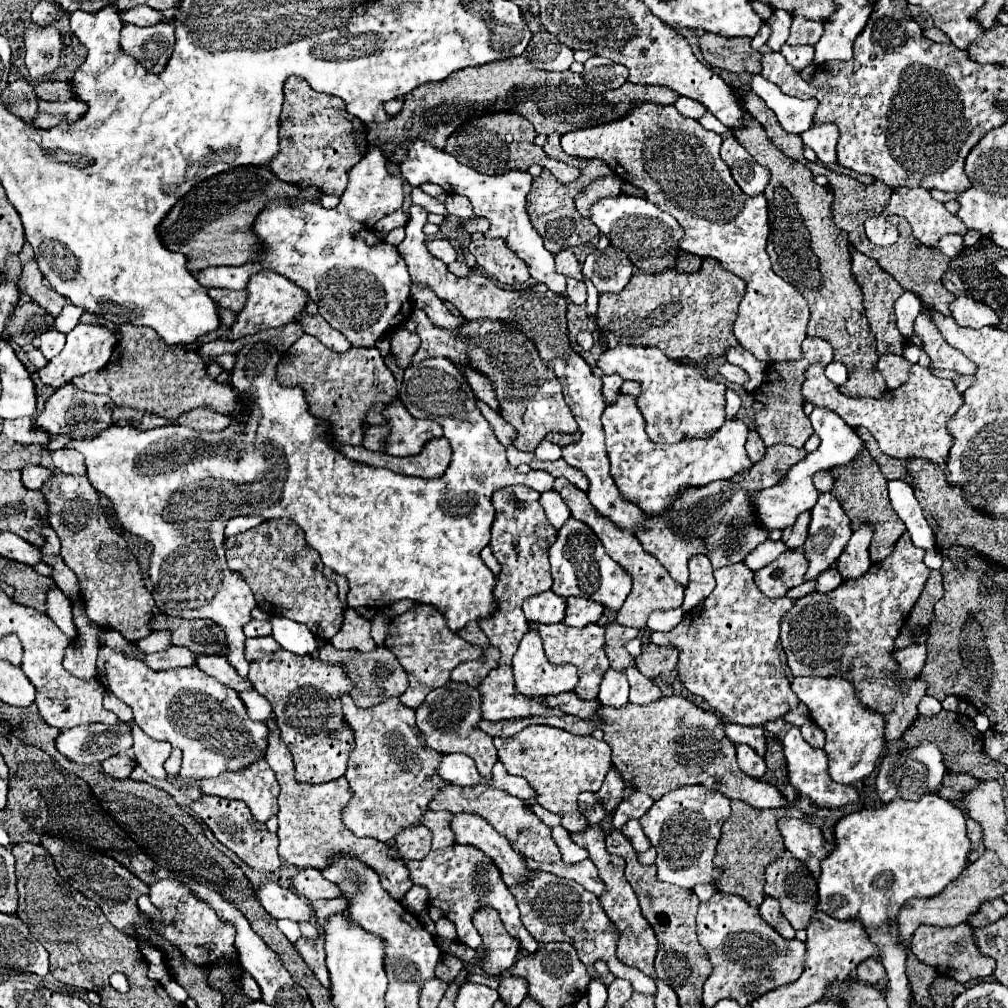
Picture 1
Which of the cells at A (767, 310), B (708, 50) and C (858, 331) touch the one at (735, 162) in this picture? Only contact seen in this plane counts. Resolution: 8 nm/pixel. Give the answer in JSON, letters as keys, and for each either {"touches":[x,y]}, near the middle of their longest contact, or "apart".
{"A":{"touches":[732,176]},"B":"apart","C":{"touches":[753,158]}}

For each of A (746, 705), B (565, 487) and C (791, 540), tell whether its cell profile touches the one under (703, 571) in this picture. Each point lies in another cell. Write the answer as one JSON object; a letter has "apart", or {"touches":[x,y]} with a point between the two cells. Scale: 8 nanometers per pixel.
{"A":{"touches":[709,593]},"B":{"touches":[684,597]},"C":"apart"}

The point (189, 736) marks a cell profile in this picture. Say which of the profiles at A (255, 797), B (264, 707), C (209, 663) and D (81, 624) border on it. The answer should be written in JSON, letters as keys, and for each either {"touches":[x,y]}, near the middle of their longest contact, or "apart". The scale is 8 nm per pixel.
{"A":{"touches":[232,770]},"B":{"touches":[247,711]},"C":{"touches":[216,678]},"D":{"touches":[96,661]}}

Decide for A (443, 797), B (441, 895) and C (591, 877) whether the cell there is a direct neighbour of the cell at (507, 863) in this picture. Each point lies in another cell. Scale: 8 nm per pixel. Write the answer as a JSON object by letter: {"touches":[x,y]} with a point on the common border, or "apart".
{"A":{"touches":[495,830]},"B":{"touches":[505,886]},"C":{"touches":[559,876]}}

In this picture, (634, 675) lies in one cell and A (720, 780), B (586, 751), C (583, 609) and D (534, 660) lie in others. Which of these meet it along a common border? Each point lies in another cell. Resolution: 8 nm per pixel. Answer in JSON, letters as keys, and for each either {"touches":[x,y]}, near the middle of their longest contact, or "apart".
{"A":{"touches":[645,704]},"B":"apart","C":"apart","D":"apart"}

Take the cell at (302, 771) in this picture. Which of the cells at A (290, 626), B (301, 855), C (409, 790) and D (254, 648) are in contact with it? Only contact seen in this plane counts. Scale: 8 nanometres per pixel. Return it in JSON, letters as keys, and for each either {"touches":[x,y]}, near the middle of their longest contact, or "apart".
{"A":{"touches":[295,654]},"B":{"touches":[293,761]},"C":{"touches":[349,728]},"D":{"touches":[265,656]}}

